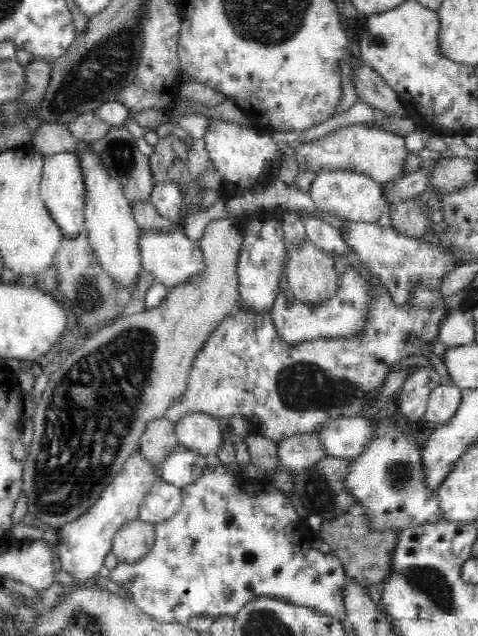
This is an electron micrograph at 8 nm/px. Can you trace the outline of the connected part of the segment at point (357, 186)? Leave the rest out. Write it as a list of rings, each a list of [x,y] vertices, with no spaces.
[[[353,170],[317,171],[308,193],[317,208],[345,221],[378,223],[381,214],[386,212],[381,185],[366,174]]]

